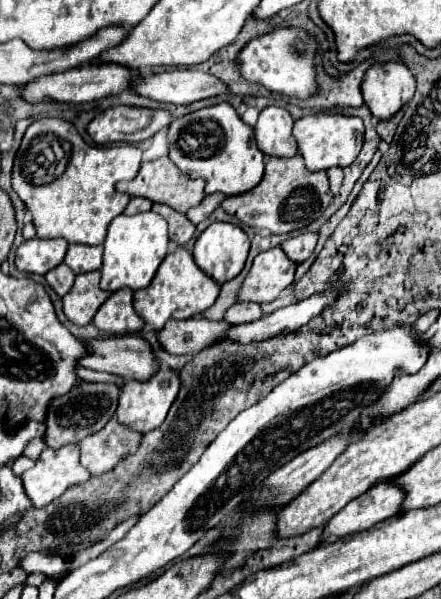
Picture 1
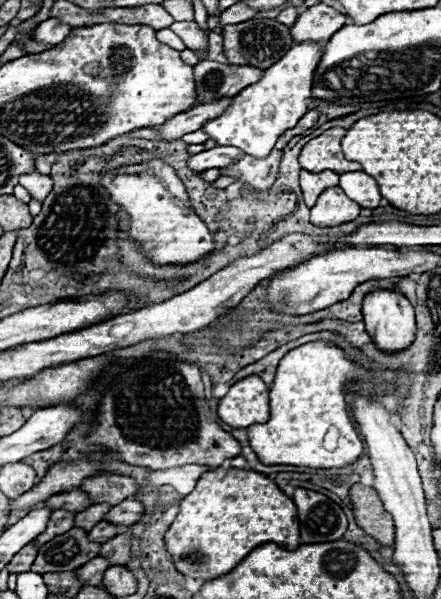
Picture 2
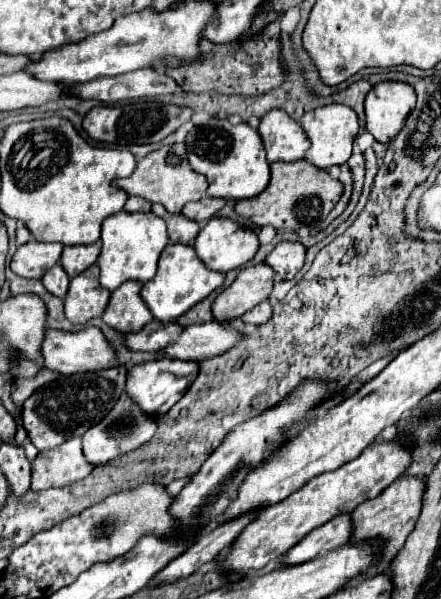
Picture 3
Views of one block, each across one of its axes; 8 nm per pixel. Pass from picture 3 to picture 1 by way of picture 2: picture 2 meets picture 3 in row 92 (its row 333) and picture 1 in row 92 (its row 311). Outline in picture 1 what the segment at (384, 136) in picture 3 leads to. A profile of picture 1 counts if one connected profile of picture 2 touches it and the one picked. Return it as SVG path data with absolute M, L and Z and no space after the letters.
M402 62L372 64L362 78L362 94L370 112L386 120L394 116L414 94L416 80Z

